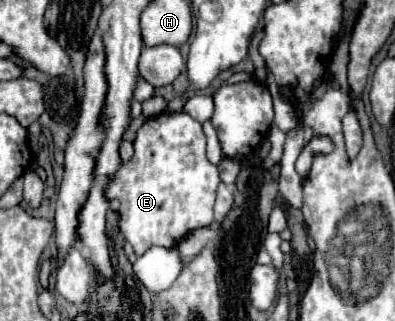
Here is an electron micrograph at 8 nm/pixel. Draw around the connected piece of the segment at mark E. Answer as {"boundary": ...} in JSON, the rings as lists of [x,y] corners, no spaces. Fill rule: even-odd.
{"boundary":[[[160,113],[140,127],[134,141],[134,157],[116,171],[106,195],[108,199],[120,199],[120,231],[134,247],[136,255],[144,255],[152,245],[174,249],[192,229],[210,225],[218,185],[218,167],[206,157],[206,135],[202,125],[186,113]]]}

